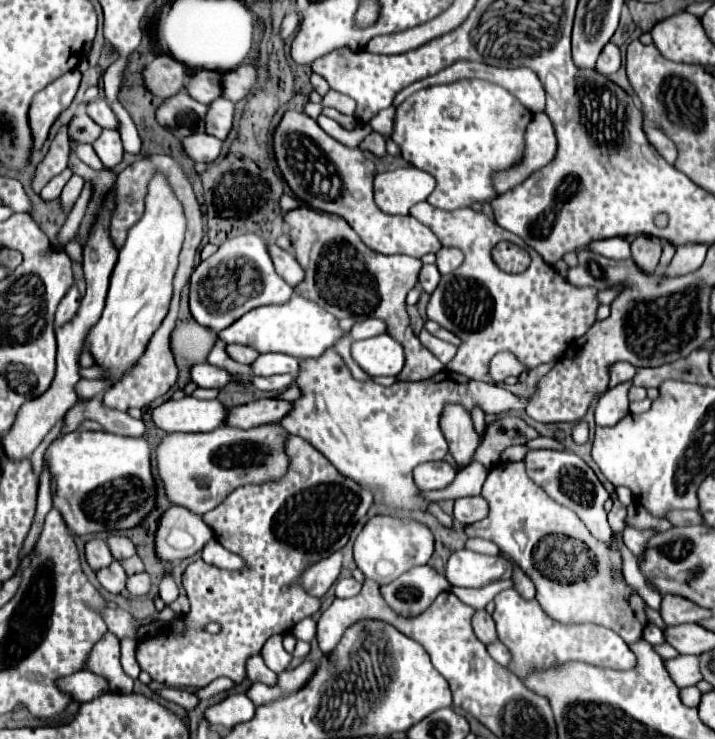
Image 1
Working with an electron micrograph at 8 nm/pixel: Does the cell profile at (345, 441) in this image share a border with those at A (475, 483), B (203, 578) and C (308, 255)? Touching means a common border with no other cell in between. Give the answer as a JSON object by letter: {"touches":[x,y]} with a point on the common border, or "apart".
{"A":{"touches":[424,497]},"B":{"touches":[333,464]},"C":{"touches":[423,378]}}

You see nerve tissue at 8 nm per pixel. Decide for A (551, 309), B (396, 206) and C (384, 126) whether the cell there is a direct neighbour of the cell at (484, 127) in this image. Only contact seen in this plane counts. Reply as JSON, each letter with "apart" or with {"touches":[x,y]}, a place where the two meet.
{"A":{"touches":[446,210]},"B":{"touches":[430,174]},"C":{"touches":[394,121]}}

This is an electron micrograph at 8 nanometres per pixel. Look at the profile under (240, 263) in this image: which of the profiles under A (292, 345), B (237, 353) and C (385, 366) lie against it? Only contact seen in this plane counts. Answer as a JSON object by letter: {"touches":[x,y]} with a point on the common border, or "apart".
{"A":{"touches":[255,309]},"B":"apart","C":"apart"}

